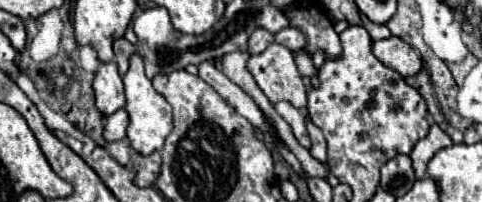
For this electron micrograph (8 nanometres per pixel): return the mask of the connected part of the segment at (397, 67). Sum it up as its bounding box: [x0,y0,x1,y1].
[373,37,423,77]

